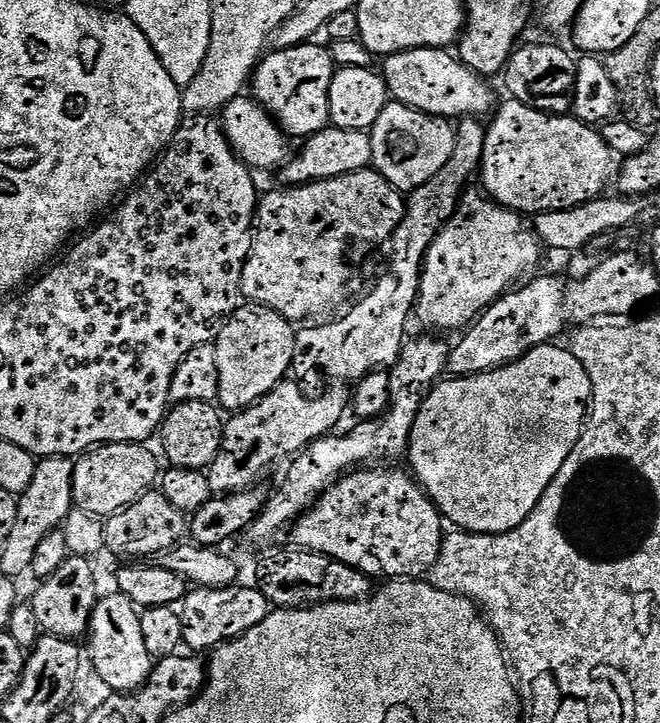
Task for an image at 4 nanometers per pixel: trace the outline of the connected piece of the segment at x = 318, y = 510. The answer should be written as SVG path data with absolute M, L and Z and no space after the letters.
M364 466L359 470L349 471L347 474L340 477L331 488L328 488L317 500L315 506L309 512L305 512L295 524L291 525L290 533L292 532L292 540L297 549L305 552L317 552L323 556L334 558L338 562L342 562L351 568L357 568L369 578L375 576L384 576L383 578L420 578L431 572L432 568L438 562L440 551L444 545L446 535L446 521L440 514L440 509L437 508L435 500L424 491L419 480L411 471L396 468L400 466Z

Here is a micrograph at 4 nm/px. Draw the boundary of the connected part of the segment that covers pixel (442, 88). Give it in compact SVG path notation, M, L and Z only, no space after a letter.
M411 48L387 57L383 61L382 75L388 83L391 99L428 115L487 117L497 103L488 85L491 83L450 53L448 48Z

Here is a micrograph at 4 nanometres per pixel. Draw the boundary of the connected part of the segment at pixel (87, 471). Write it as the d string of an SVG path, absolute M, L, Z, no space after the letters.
M101 444L83 453L75 461L75 466L73 505L82 510L90 510L90 514L98 514L105 518L113 516L115 512L121 512L147 492L153 491L155 484L152 483L155 480L157 483L162 472L162 468L156 465L155 454L144 444Z

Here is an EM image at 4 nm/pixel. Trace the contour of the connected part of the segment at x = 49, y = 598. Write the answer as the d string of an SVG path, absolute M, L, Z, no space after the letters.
M70 555L54 574L36 584L36 593L30 597L30 603L34 618L38 618L41 633L69 638L80 638L87 633L98 599L96 572L92 569L92 564L93 561L89 557Z

